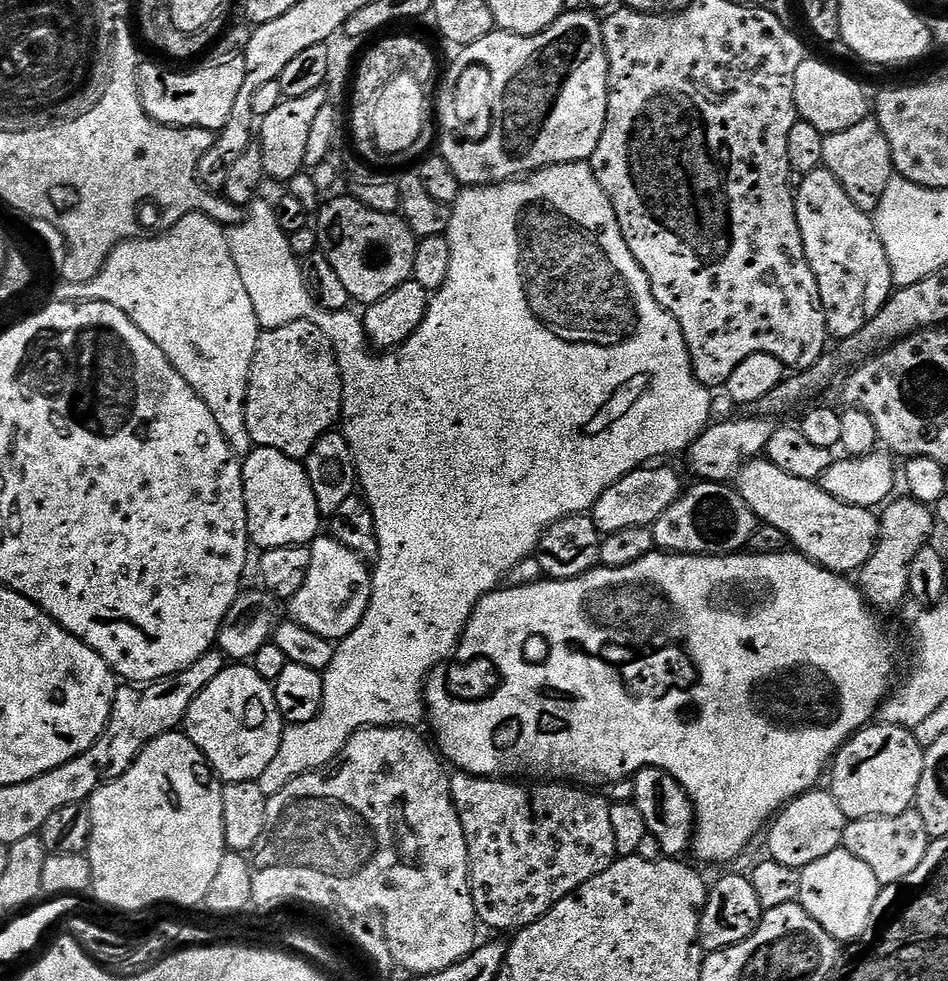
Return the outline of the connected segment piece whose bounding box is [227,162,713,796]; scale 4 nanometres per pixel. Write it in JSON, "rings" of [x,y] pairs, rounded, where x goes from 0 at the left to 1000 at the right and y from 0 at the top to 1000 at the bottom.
{"rings":[[[623,166],[580,167],[556,181],[491,191],[477,209],[477,221],[470,238],[475,251],[475,279],[470,279],[470,287],[466,287],[464,295],[453,305],[451,315],[441,336],[437,336],[437,340],[432,340],[432,345],[428,345],[422,354],[402,359],[390,354],[389,345],[384,338],[384,327],[377,319],[374,322],[371,316],[346,318],[325,299],[316,265],[307,254],[305,238],[293,230],[290,211],[284,205],[282,208],[278,202],[271,202],[261,209],[259,220],[253,228],[239,233],[241,250],[247,271],[251,271],[251,279],[255,279],[255,288],[264,300],[264,308],[268,308],[268,320],[272,320],[275,335],[326,326],[335,332],[335,336],[340,336],[340,340],[344,340],[344,345],[348,345],[363,394],[361,439],[376,472],[379,501],[395,524],[395,536],[401,554],[391,580],[389,617],[380,636],[353,657],[352,671],[340,686],[342,706],[335,728],[327,732],[327,736],[303,739],[289,777],[276,785],[272,796],[276,809],[288,811],[311,791],[342,783],[354,774],[363,764],[363,757],[378,744],[442,739],[442,734],[444,737],[449,730],[447,698],[451,696],[451,689],[482,664],[494,631],[509,608],[528,598],[535,592],[532,590],[535,587],[537,590],[551,572],[558,570],[569,560],[574,541],[581,534],[588,534],[598,526],[623,523],[627,512],[631,512],[631,508],[635,508],[635,504],[639,504],[648,491],[670,477],[687,474],[695,470],[692,469],[695,465],[725,462],[752,427],[752,401],[734,387],[724,345],[711,323],[694,312],[686,296],[686,283],[677,271],[673,271],[669,259],[665,259],[665,251],[660,251],[660,243],[656,243],[648,210],[626,177]]]}

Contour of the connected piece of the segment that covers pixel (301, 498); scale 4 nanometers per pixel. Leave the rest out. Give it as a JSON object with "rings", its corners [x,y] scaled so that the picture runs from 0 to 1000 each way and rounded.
{"rings":[[[267,456],[263,465],[256,466],[257,507],[259,508],[259,524],[262,525],[262,548],[271,560],[282,561],[320,555],[325,557],[339,545],[340,527],[335,520],[335,512],[331,508],[331,499],[327,495],[325,478],[320,472],[293,459]]]}

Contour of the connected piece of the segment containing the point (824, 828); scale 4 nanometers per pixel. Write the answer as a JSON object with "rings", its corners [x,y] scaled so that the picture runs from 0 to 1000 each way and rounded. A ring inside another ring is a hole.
{"rings":[[[858,805],[828,820],[819,829],[809,845],[810,869],[813,876],[825,879],[825,883],[834,885],[849,885],[854,879],[863,879],[863,875],[871,875],[880,865],[887,863],[890,858],[891,834],[884,818],[877,806]]]}

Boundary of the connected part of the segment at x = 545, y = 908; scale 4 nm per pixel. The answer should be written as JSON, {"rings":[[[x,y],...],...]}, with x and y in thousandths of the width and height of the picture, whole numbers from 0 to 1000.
{"rings":[[[482,786],[476,792],[477,817],[481,823],[483,834],[487,838],[487,846],[494,863],[494,891],[498,903],[498,918],[502,929],[502,937],[507,943],[520,946],[523,950],[543,951],[550,946],[558,946],[564,938],[571,938],[580,927],[593,919],[605,907],[610,907],[622,895],[635,891],[645,881],[652,876],[648,862],[648,845],[643,839],[643,820],[636,810],[628,811],[628,806],[617,805],[612,801],[604,801],[599,797],[570,797],[566,803],[552,803],[552,798],[537,797],[532,793],[516,793],[514,791],[498,791],[494,787]]]}

